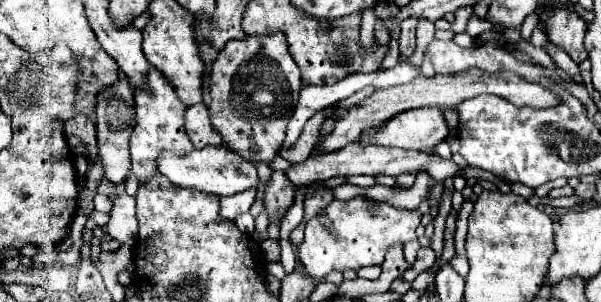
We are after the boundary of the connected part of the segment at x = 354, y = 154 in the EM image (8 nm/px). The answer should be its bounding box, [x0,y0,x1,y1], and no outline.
[285,144,459,186]

